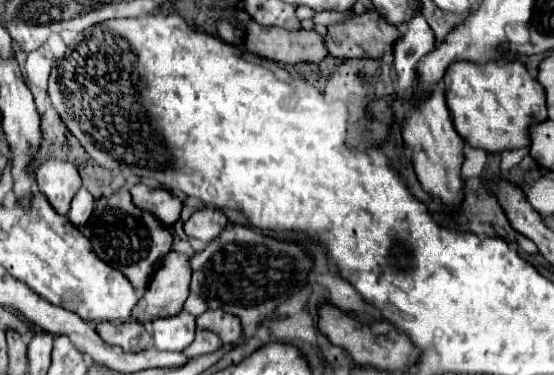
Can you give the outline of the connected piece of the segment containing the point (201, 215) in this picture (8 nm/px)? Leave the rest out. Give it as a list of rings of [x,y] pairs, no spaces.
[[[200,208],[196,210],[188,222],[184,224],[184,232],[192,238],[198,238],[202,242],[210,242],[216,238],[228,224],[226,214],[220,208]]]

